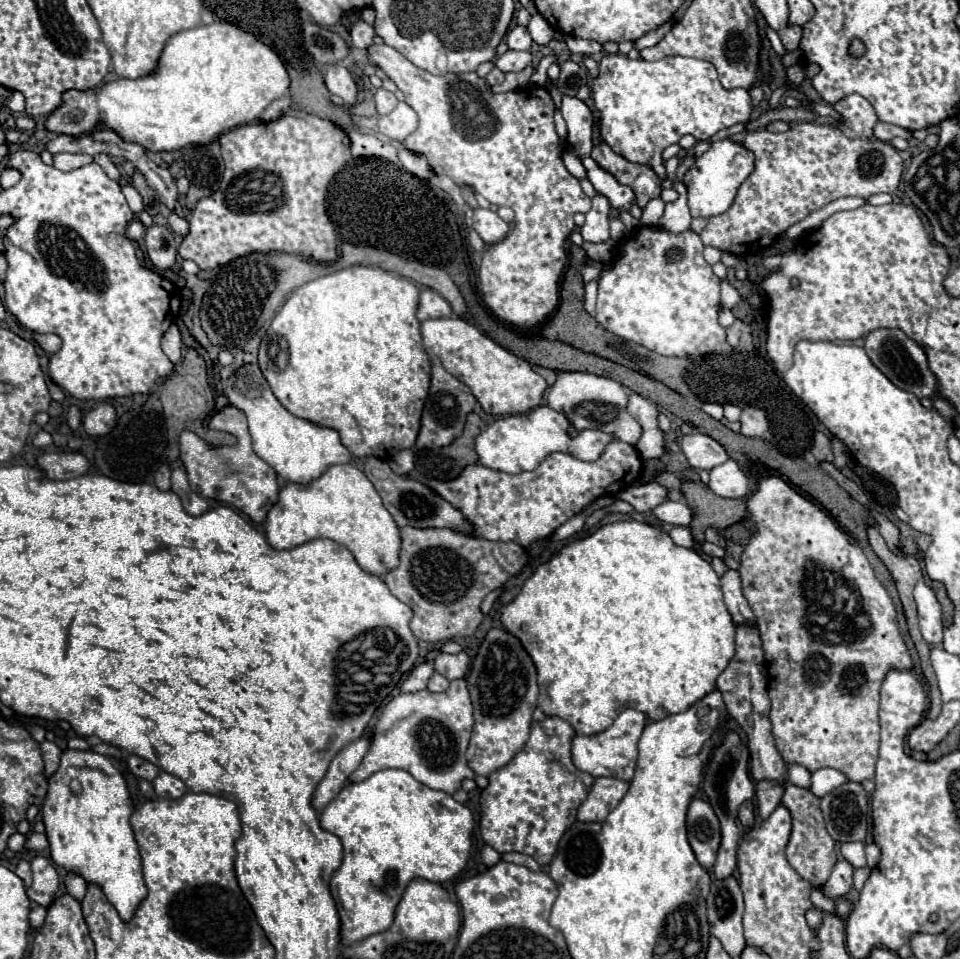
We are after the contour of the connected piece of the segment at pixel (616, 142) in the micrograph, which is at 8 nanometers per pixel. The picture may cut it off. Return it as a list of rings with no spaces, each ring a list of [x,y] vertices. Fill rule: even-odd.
[[[606,54],[600,60],[600,76],[592,82],[592,98],[600,112],[604,142],[626,160],[650,166],[660,178],[664,178],[664,170],[658,170],[658,156],[666,146],[686,134],[708,140],[724,128],[748,122],[752,112],[748,90],[726,90],[710,62],[686,56],[646,62],[630,60],[624,54]]]

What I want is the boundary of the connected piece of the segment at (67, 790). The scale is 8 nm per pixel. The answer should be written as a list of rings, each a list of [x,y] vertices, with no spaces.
[[[66,750],[62,754],[58,770],[50,776],[48,794],[42,804],[50,856],[66,872],[76,872],[88,884],[98,884],[124,922],[134,916],[138,904],[148,894],[138,844],[130,826],[132,812],[134,804],[126,780],[110,758],[92,750]]]

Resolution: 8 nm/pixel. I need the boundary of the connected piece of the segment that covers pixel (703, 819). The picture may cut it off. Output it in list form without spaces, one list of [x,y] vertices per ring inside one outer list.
[[[692,798],[688,806],[688,842],[696,854],[696,860],[710,868],[716,862],[716,852],[720,846],[720,824],[708,802]]]

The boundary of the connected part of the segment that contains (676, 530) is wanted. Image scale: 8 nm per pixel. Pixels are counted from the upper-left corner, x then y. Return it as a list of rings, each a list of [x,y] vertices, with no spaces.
[[[674,526],[670,530],[670,538],[676,546],[682,546],[682,548],[694,548],[694,544],[696,544],[688,526]]]

